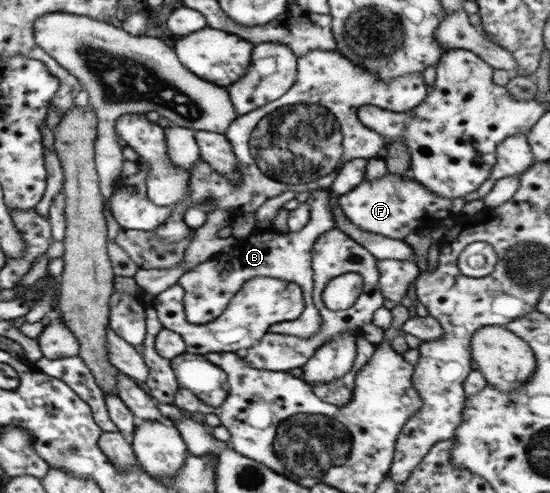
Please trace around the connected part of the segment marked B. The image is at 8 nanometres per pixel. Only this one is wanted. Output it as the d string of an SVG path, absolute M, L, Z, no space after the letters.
M317 190L310 192L306 200L310 204L310 218L301 231L290 231L286 233L273 232L273 229L257 231L248 236L237 238L233 251L221 253L211 259L196 265L187 270L178 281L183 289L183 310L189 323L205 325L221 315L229 305L231 298L241 289L245 282L252 278L277 278L285 279L286 282L294 283L299 286L303 292L304 310L301 315L293 321L282 321L269 327L272 334L295 335L301 339L309 339L314 336L316 331L320 330L322 317L320 311L315 306L315 300L312 297L314 286L314 271L312 268L312 253L314 243L326 231L336 227L333 210L330 211L330 193L327 190Z

